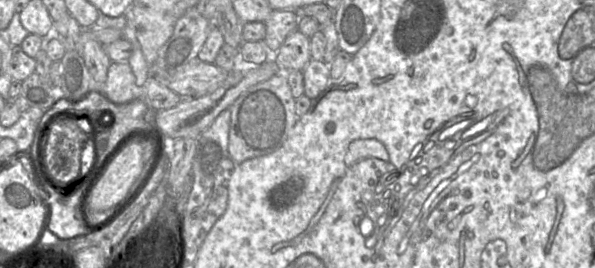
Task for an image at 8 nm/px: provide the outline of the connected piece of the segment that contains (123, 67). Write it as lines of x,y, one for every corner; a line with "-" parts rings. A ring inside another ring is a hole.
112,62
104,84
97,83
97,91
116,104
143,99
143,87
137,86
136,77
128,62

